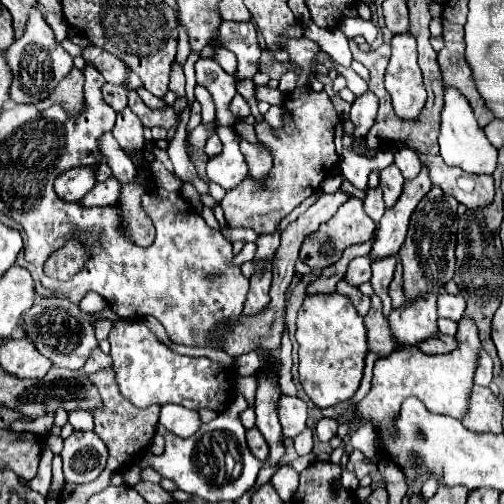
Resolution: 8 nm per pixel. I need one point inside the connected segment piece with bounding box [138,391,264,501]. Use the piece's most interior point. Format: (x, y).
(216, 464)

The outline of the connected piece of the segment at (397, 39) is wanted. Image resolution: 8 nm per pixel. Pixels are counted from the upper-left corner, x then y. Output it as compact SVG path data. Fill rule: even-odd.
M410 33L392 37L392 57L384 75L386 91L392 97L394 111L404 121L420 117L426 105L426 91L418 67L416 41Z

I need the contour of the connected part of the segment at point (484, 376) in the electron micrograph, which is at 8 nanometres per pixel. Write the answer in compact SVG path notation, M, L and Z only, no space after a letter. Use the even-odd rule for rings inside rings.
M486 351L478 359L478 375L476 375L474 383L480 387L488 387L492 383L492 359L488 357Z

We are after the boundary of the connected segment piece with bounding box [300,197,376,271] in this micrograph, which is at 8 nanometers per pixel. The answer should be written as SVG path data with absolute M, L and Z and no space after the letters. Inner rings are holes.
M350 197L328 223L322 223L320 229L312 235L306 237L306 241L302 243L300 249L300 259L312 269L312 271L322 271L324 267L336 263L342 257L342 251L350 245L358 245L358 243L366 243L374 237L374 229L376 223L366 215L366 211L362 209L362 201L356 197Z

